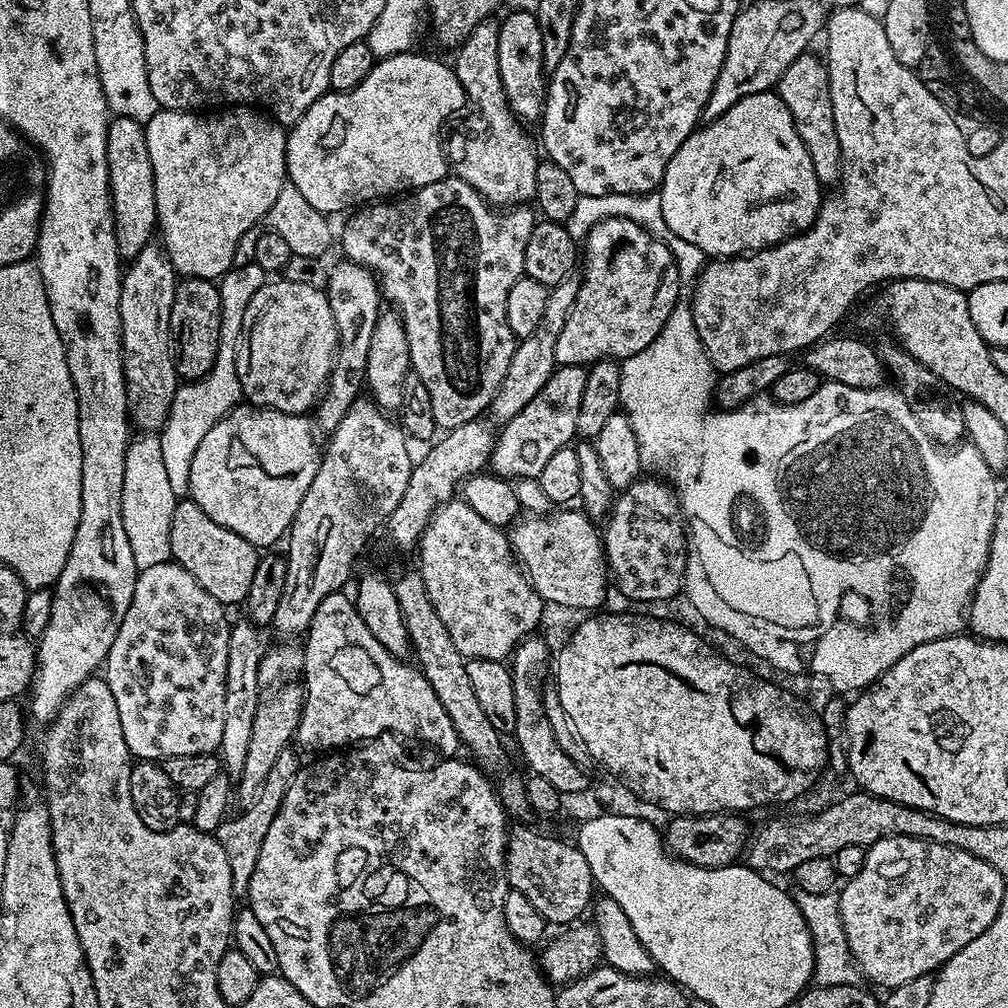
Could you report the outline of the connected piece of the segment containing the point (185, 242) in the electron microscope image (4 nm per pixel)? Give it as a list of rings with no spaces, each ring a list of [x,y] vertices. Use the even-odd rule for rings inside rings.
[[[236,106],[215,114],[159,110],[144,124],[144,133],[146,150],[150,150],[150,166],[154,170],[158,236],[161,236],[159,239],[168,254],[168,261],[181,277],[197,276],[219,281],[233,267],[240,239],[256,223],[259,225],[263,221],[286,181],[288,132],[285,125],[252,106]]]

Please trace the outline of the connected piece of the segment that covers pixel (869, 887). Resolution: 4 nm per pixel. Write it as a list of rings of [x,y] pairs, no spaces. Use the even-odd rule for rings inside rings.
[[[887,836],[867,849],[862,870],[843,887],[838,895],[848,950],[865,981],[873,980],[868,982],[891,990],[902,986],[902,982],[914,982],[914,978],[935,973],[966,942],[974,942],[994,922],[998,906],[1002,906],[1006,878],[982,858],[966,854],[966,850],[909,836]]]

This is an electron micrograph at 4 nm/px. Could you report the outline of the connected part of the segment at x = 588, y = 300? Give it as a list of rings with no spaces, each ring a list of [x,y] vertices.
[[[630,218],[601,220],[582,241],[582,268],[583,264],[578,298],[574,298],[566,326],[562,326],[562,334],[558,334],[558,343],[554,346],[557,365],[591,366],[600,360],[623,362],[638,354],[638,350],[646,350],[646,346],[658,338],[662,326],[666,326],[666,318],[670,318],[674,306],[681,299],[682,268],[672,257],[670,249],[638,226],[638,222],[630,222]]]

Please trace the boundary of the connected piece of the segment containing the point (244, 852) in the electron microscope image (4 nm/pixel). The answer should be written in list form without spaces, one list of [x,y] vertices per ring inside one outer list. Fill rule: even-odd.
[[[291,747],[282,750],[282,754],[275,759],[270,774],[262,783],[260,791],[245,807],[248,809],[241,816],[233,815],[227,823],[219,824],[214,833],[222,850],[226,850],[227,860],[230,861],[230,876],[237,897],[247,897],[250,878],[254,878],[254,866],[258,866],[258,854],[262,851],[262,841],[266,839],[266,833],[269,832],[275,816],[278,815],[282,798],[286,798],[286,790],[290,790],[290,782],[294,782],[297,772],[302,767],[302,760],[299,760],[292,752]]]

